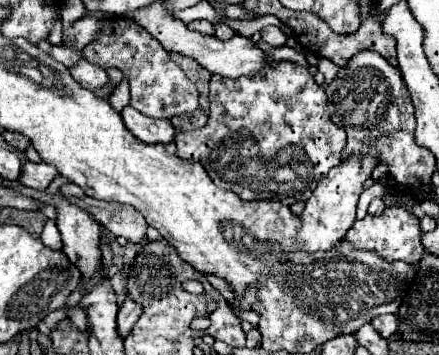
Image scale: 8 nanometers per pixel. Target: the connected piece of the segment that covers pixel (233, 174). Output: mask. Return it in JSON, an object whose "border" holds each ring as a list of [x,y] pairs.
{"border":[[[279,61],[271,67],[265,67],[263,75],[257,77],[231,81],[227,77],[213,75],[209,81],[209,105],[209,121],[205,127],[177,131],[177,157],[199,161],[217,187],[233,191],[245,201],[279,199],[287,207],[295,201],[307,201],[327,171],[341,163],[345,131],[337,125],[331,125],[325,91],[315,83],[313,75],[305,67]]]}

